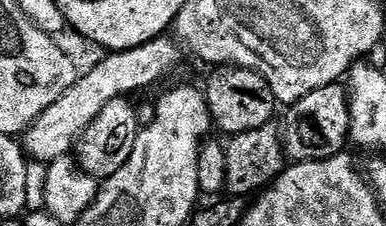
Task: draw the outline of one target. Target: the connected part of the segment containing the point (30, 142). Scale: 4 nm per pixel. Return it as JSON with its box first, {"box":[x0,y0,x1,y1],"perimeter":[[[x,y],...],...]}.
{"box":[23,35,183,166],"perimeter":[[[164,35],[138,48],[108,53],[104,57],[106,60],[99,61],[86,76],[85,73],[78,75],[77,81],[67,90],[67,94],[63,94],[63,98],[59,98],[59,102],[47,106],[47,110],[43,110],[43,114],[39,114],[37,121],[31,127],[25,129],[23,147],[26,153],[34,161],[37,159],[41,166],[54,164],[59,158],[70,155],[76,149],[77,142],[87,130],[87,126],[91,126],[91,122],[95,122],[95,118],[99,118],[99,110],[103,110],[103,106],[107,106],[107,102],[133,94],[129,92],[141,92],[144,88],[151,87],[156,80],[163,79],[180,62],[181,52],[183,53],[182,45],[176,39]]]}

